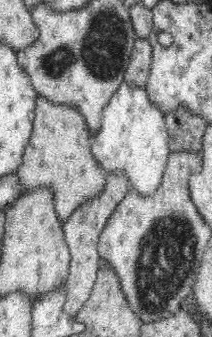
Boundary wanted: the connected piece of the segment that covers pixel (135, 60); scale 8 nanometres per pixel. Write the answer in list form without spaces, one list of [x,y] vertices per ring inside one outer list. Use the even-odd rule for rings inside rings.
[[[136,38],[130,57],[124,70],[124,81],[131,86],[146,88],[152,61],[152,48],[148,38]]]

